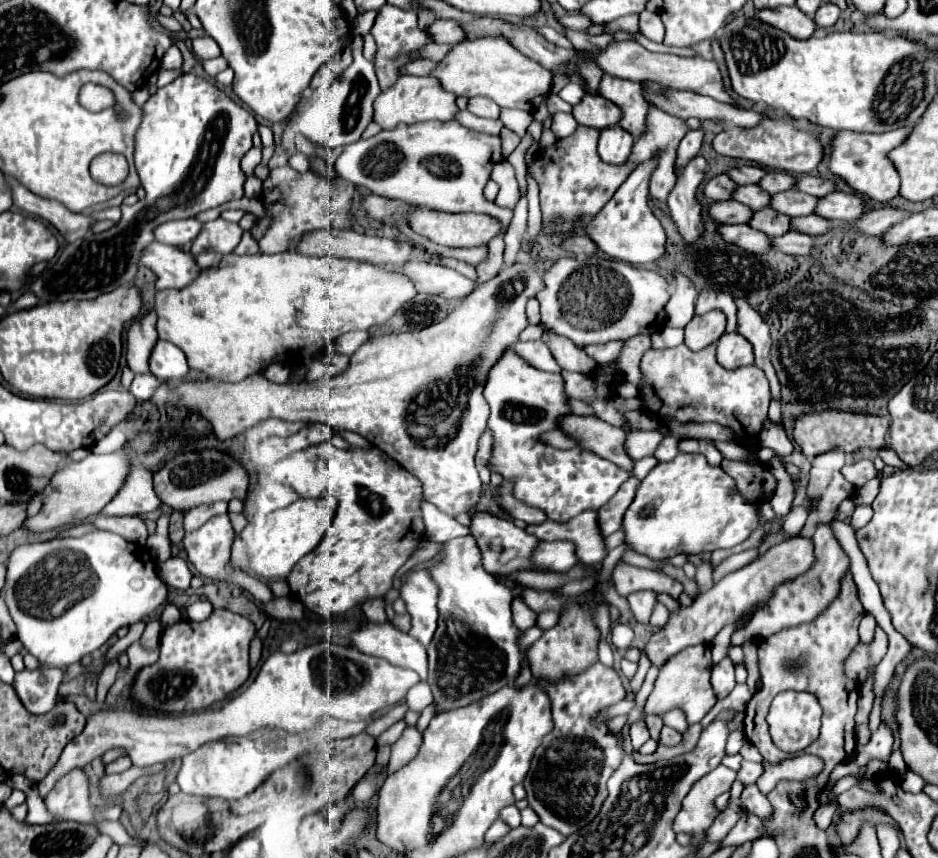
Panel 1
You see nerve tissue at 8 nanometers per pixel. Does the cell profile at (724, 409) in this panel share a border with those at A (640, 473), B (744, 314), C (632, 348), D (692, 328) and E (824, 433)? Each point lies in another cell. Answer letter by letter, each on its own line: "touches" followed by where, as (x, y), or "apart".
A: apart
B: touches (765, 377)
C: touches (640, 369)
D: touches (697, 350)
E: apart

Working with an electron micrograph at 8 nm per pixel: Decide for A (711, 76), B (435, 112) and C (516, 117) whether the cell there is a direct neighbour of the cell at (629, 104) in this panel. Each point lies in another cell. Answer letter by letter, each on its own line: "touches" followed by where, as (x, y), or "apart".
A: touches (622, 78)
B: apart
C: apart

